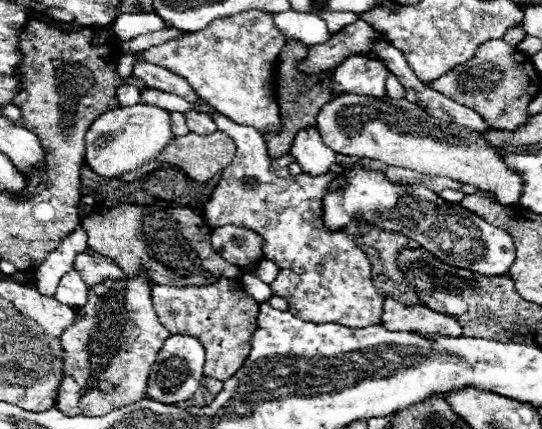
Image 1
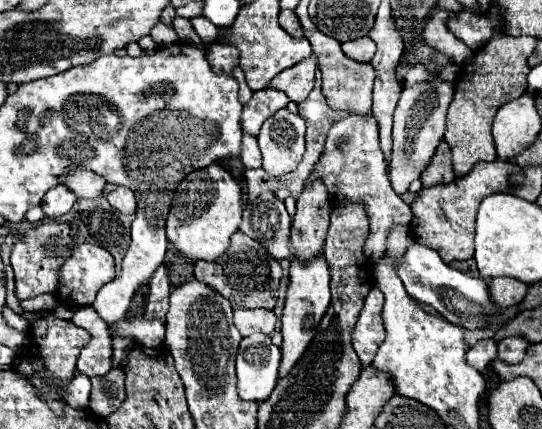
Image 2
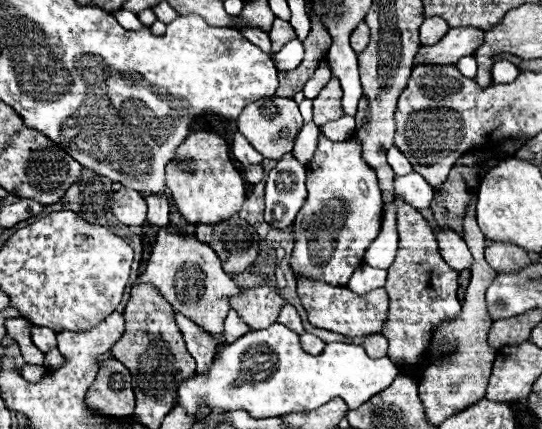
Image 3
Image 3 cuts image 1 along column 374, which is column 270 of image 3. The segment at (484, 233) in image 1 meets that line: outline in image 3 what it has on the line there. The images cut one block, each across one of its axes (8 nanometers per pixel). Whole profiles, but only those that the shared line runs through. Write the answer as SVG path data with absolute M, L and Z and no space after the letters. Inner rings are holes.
M286 156L270 170L266 180L266 208L264 220L272 228L292 226L298 210L306 200L306 166L302 166L294 156Z

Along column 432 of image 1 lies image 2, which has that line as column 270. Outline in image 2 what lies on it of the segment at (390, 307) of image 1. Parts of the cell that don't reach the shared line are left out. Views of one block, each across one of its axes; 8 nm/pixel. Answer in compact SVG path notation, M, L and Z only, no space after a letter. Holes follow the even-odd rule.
M240 308L240 310L234 310L234 324L242 336L248 336L252 332L272 334L276 326L276 316L274 312L262 310L262 308L248 308L248 310Z

